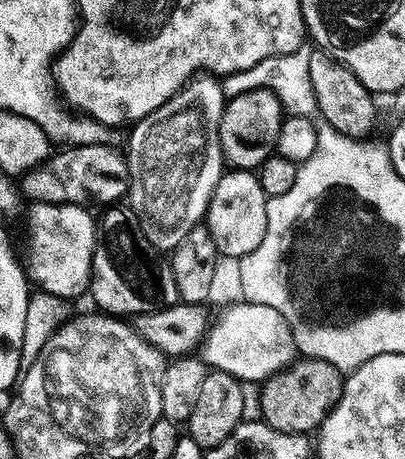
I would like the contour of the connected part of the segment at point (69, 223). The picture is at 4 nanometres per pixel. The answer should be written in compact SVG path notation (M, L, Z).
M35 202L29 203L26 208L26 216L28 212L28 264L26 260L26 275L33 285L38 286L39 291L48 292L52 296L60 296L63 300L72 302L75 301L75 296L80 296L89 291L90 281L92 279L92 259L94 258L94 250L96 249L96 242L98 239L98 224L92 216L88 213L87 207L78 204L38 204Z

